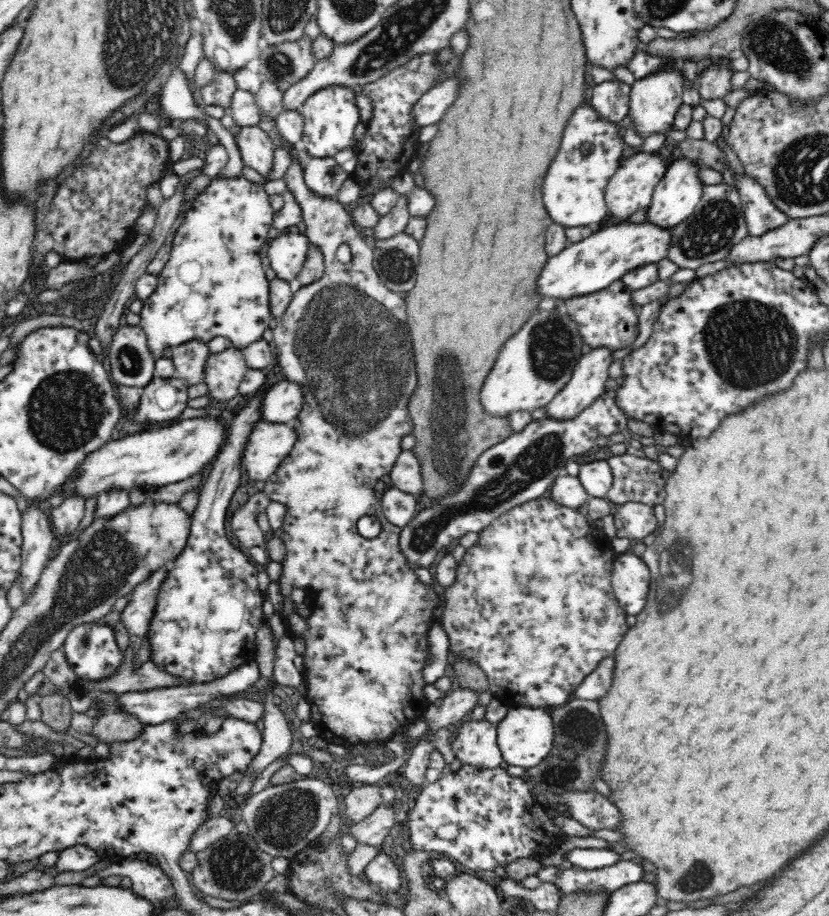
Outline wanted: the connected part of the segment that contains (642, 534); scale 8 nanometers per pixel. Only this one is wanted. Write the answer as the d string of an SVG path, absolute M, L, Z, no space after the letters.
M626 503L617 510L629 540L643 541L657 530L654 509L642 503Z

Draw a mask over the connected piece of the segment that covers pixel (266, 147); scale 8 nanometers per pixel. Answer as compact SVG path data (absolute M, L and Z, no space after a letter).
M257 126L242 128L238 138L235 139L243 158L243 164L256 170L265 179L272 180L270 174L274 166L274 150L276 146L264 130Z

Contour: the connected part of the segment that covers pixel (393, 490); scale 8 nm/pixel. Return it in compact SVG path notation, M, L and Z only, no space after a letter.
M387 487L381 497L381 505L387 521L402 529L416 514L416 498L397 487Z

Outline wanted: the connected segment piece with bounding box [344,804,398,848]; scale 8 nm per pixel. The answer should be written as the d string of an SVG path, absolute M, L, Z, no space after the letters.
M382 804L372 816L368 816L366 820L353 823L350 828L346 828L344 831L356 839L356 844L360 843L380 848L384 838L390 834L390 829L397 820L397 810L398 805L395 805L395 809L393 809L385 808Z

